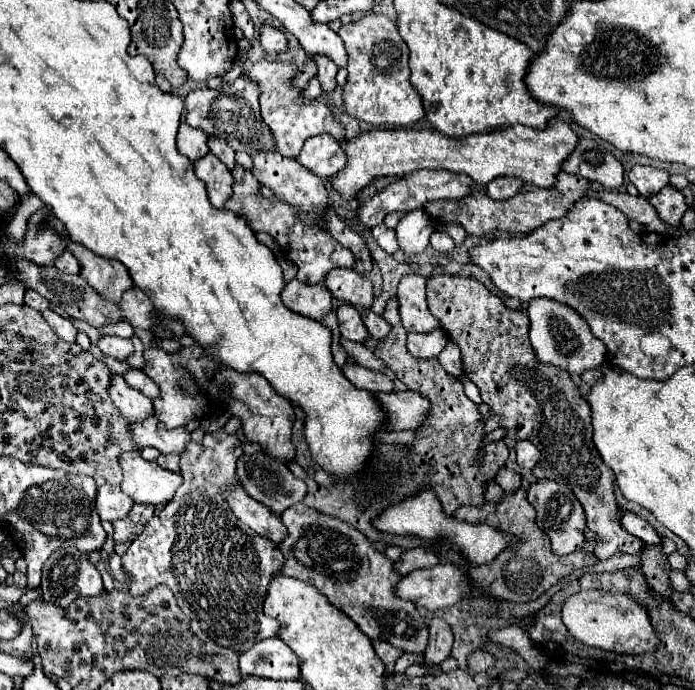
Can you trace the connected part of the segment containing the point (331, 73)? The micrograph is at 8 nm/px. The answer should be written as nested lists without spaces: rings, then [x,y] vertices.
[[[317,55],[315,61],[317,61],[317,77],[321,81],[323,93],[333,93],[337,87],[337,83],[335,83],[337,65],[329,57],[323,57],[323,55]]]

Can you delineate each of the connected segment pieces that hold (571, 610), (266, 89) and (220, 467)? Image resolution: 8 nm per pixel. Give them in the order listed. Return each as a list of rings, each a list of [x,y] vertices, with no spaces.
[[[601,590],[580,591],[566,599],[561,616],[569,633],[577,641],[589,647],[599,647],[613,653],[641,655],[641,653],[655,651],[659,643],[659,637],[649,623],[647,609],[625,593]]]
[[[259,59],[257,63],[253,63],[245,75],[257,83],[261,87],[261,95],[259,95],[259,103],[261,103],[261,117],[263,121],[269,125],[269,129],[273,129],[273,137],[277,141],[277,151],[285,157],[297,157],[303,143],[309,137],[315,135],[331,135],[337,141],[345,139],[345,127],[335,119],[333,111],[319,99],[307,99],[303,95],[303,89],[295,89],[291,87],[291,81],[299,75],[295,65],[281,65],[279,61],[265,61]]]
[[[223,429],[205,433],[201,443],[189,443],[179,461],[183,485],[177,489],[165,509],[157,513],[149,521],[149,525],[145,525],[141,537],[137,537],[137,541],[133,541],[121,557],[123,569],[131,575],[131,595],[145,595],[153,585],[159,583],[169,585],[183,613],[191,619],[197,615],[201,629],[211,635],[215,643],[219,643],[221,647],[229,647],[237,653],[251,649],[257,641],[277,635],[277,621],[263,613],[263,601],[271,577],[285,563],[285,557],[281,555],[279,547],[273,541],[253,533],[245,523],[241,523],[223,497],[223,489],[235,489],[241,485],[235,473],[235,463],[241,453],[243,443],[235,435],[225,433]]]

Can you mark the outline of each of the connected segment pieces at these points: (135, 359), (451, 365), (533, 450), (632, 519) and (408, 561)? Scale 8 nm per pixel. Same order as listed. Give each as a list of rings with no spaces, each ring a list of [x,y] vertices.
[[[137,336],[136,338],[137,338],[137,351],[134,352],[134,354],[131,357],[129,357],[129,359],[126,360],[126,363],[128,363],[130,366],[136,369],[142,369],[143,366],[145,365],[145,359],[143,357],[144,346]]]
[[[447,343],[445,349],[441,351],[441,355],[437,357],[441,367],[451,373],[453,377],[459,377],[463,373],[463,365],[461,365],[461,353],[459,353],[459,347],[455,343]]]
[[[517,441],[517,465],[523,469],[533,469],[535,463],[539,461],[539,451],[531,441]]]
[[[623,511],[621,513],[621,525],[635,535],[637,539],[641,539],[645,545],[661,545],[661,535],[639,515],[631,513],[631,511]]]
[[[417,547],[417,549],[409,549],[401,555],[401,559],[395,563],[395,569],[403,575],[409,575],[415,569],[421,567],[433,567],[439,563],[439,557],[435,551],[425,549],[425,547]]]

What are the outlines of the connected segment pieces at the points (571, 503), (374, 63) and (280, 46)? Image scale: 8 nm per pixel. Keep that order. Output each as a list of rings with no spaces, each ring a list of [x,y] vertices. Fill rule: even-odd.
[[[541,479],[541,481],[535,481],[529,487],[527,499],[537,511],[537,525],[545,533],[549,533],[551,543],[553,543],[553,551],[557,555],[567,555],[567,553],[571,553],[571,551],[575,551],[575,549],[579,549],[583,545],[585,511],[583,511],[581,503],[577,501],[577,497],[573,495],[573,491],[569,487],[559,485],[555,481],[549,481],[549,479]]]
[[[381,13],[365,15],[359,21],[341,25],[337,35],[349,51],[349,77],[343,89],[347,113],[369,125],[411,125],[419,121],[425,111],[419,93],[409,81],[407,43],[401,39],[397,25]]]
[[[267,23],[261,29],[261,45],[269,55],[277,55],[277,53],[283,53],[287,49],[287,39],[283,33],[279,33],[277,29],[273,29]]]

